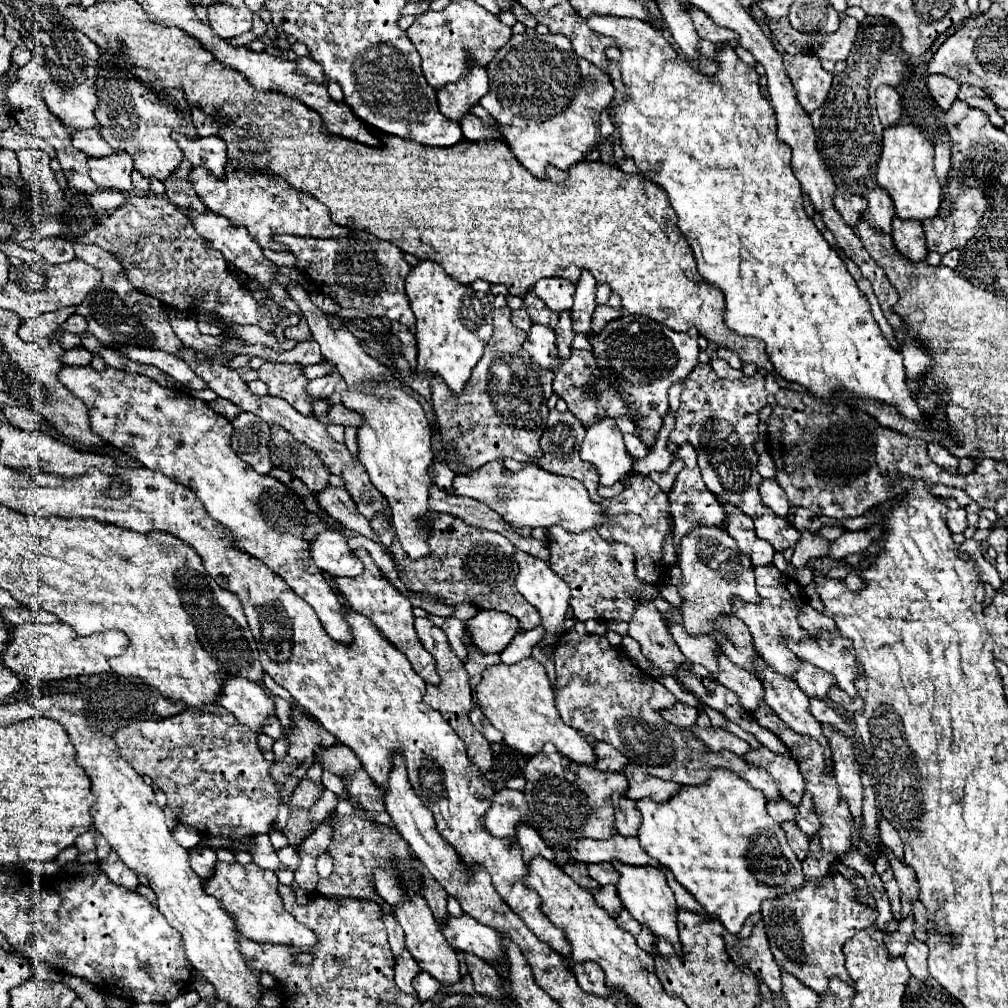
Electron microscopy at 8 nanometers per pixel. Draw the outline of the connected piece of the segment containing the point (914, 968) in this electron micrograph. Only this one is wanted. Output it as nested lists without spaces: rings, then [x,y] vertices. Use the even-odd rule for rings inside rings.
[[[910,938],[908,944],[906,944],[906,950],[904,950],[904,960],[912,972],[912,976],[916,976],[918,980],[926,980],[928,978],[928,966],[926,966],[926,960],[928,960],[928,946],[924,942],[920,942],[918,938]]]

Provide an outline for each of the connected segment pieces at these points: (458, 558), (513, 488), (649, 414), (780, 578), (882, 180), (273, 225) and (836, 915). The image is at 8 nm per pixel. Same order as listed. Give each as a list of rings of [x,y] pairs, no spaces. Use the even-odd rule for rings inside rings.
[[[434,514],[432,516],[432,536],[428,536],[428,546],[430,546],[430,554],[424,556],[424,560],[408,560],[408,554],[404,552],[404,548],[400,548],[400,542],[396,540],[396,536],[392,540],[390,552],[396,562],[396,570],[400,574],[400,580],[412,592],[422,594],[424,598],[440,600],[446,606],[458,606],[462,602],[468,602],[480,610],[506,612],[520,620],[522,630],[532,630],[540,624],[540,614],[536,612],[536,608],[532,608],[516,590],[516,584],[514,584],[516,582],[516,560],[514,560],[516,546],[508,538],[504,538],[498,532],[468,526],[460,518],[454,518],[450,514]]]
[[[500,460],[486,462],[478,470],[458,474],[456,480],[452,482],[452,494],[484,502],[488,508],[498,512],[504,522],[508,522],[514,528],[520,526],[550,528],[552,524],[558,524],[568,532],[582,532],[606,522],[606,516],[600,514],[602,506],[590,500],[588,492],[578,480],[556,476],[552,472],[546,472],[544,468],[538,468],[536,464],[526,464],[522,470],[512,472],[506,470]]]
[[[624,316],[620,320],[608,322],[600,332],[592,336],[592,354],[596,366],[610,380],[610,384],[620,392],[632,416],[638,420],[640,440],[652,448],[656,444],[656,434],[662,428],[662,418],[668,410],[668,388],[674,382],[684,380],[698,362],[698,330],[674,332],[662,328],[654,320],[644,316]]]
[[[768,564],[768,568],[754,568],[754,574],[756,574],[756,588],[758,588],[760,602],[746,604],[746,600],[738,600],[732,610],[748,626],[756,652],[760,652],[760,656],[772,668],[776,668],[776,672],[784,676],[792,676],[800,666],[800,658],[786,648],[786,638],[788,636],[794,640],[808,638],[808,632],[804,632],[804,628],[798,624],[798,618],[796,618],[802,604],[802,592],[796,580],[792,576],[782,574],[774,564]]]
[[[894,124],[884,130],[876,178],[878,186],[890,194],[896,216],[908,220],[926,220],[938,214],[942,192],[934,174],[934,146],[914,124]]]
[[[228,160],[226,178],[222,180],[212,176],[212,172],[208,172],[206,168],[192,168],[188,182],[208,210],[230,218],[236,226],[244,226],[262,248],[270,248],[274,252],[284,252],[286,246],[274,242],[272,234],[296,234],[310,238],[336,238],[348,234],[348,228],[332,222],[330,210],[312,194],[300,192],[282,178],[258,170],[252,164]]]
[[[830,868],[828,876],[820,884],[804,884],[780,900],[764,900],[762,922],[770,942],[770,950],[778,966],[794,974],[802,984],[822,994],[828,988],[828,980],[838,976],[852,986],[852,980],[844,966],[842,946],[856,932],[868,928],[876,920],[876,910],[858,902],[856,886]]]

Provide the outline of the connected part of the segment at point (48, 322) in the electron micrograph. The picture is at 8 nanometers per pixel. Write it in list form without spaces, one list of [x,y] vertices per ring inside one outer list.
[[[60,308],[56,312],[50,312],[50,314],[42,314],[40,318],[36,320],[28,320],[20,326],[18,330],[18,336],[26,342],[40,342],[44,338],[48,338],[52,332],[56,332],[56,328],[66,322],[70,316],[74,314],[74,308]]]

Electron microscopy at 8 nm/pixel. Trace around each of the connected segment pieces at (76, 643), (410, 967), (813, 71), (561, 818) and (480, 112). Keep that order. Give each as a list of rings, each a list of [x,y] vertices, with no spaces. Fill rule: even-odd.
[[[24,622],[14,628],[8,648],[4,652],[4,664],[14,674],[32,679],[32,682],[40,681],[50,683],[68,679],[70,676],[82,676],[82,674],[100,674],[108,672],[108,660],[112,656],[120,656],[124,648],[128,646],[128,636],[120,630],[96,634],[94,638],[84,638],[76,634],[76,630],[64,622],[54,624],[36,624],[36,622]]]
[[[404,950],[400,956],[396,956],[396,964],[394,964],[394,980],[396,980],[396,986],[402,990],[402,992],[408,992],[412,996],[416,996],[414,988],[412,988],[412,978],[420,972],[420,966],[416,964],[416,960],[412,960],[412,954],[408,950]]]
[[[784,54],[784,66],[794,84],[800,106],[808,114],[820,108],[830,92],[832,74],[828,74],[812,54]]]
[[[546,744],[542,752],[532,756],[524,768],[526,778],[526,800],[530,806],[530,812],[534,814],[534,820],[540,826],[542,838],[550,844],[550,840],[558,842],[570,842],[574,838],[596,838],[604,840],[612,836],[614,830],[614,808],[612,808],[612,792],[624,794],[628,788],[628,780],[622,772],[600,772],[596,768],[588,768],[582,764],[572,764],[554,744]]]
[[[476,104],[476,108],[472,108],[472,112],[468,112],[460,124],[463,136],[468,141],[502,139],[502,134],[492,126],[488,112],[480,104]]]

